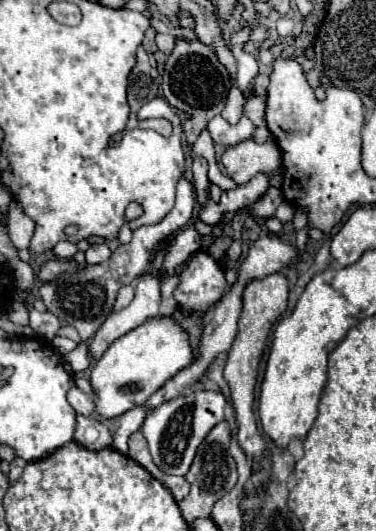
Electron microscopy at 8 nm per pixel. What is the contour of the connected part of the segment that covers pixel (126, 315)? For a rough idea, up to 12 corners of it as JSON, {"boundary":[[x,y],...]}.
{"boundary":[[161,276],[139,278],[133,302],[111,312],[89,352],[103,352],[159,314]]}

